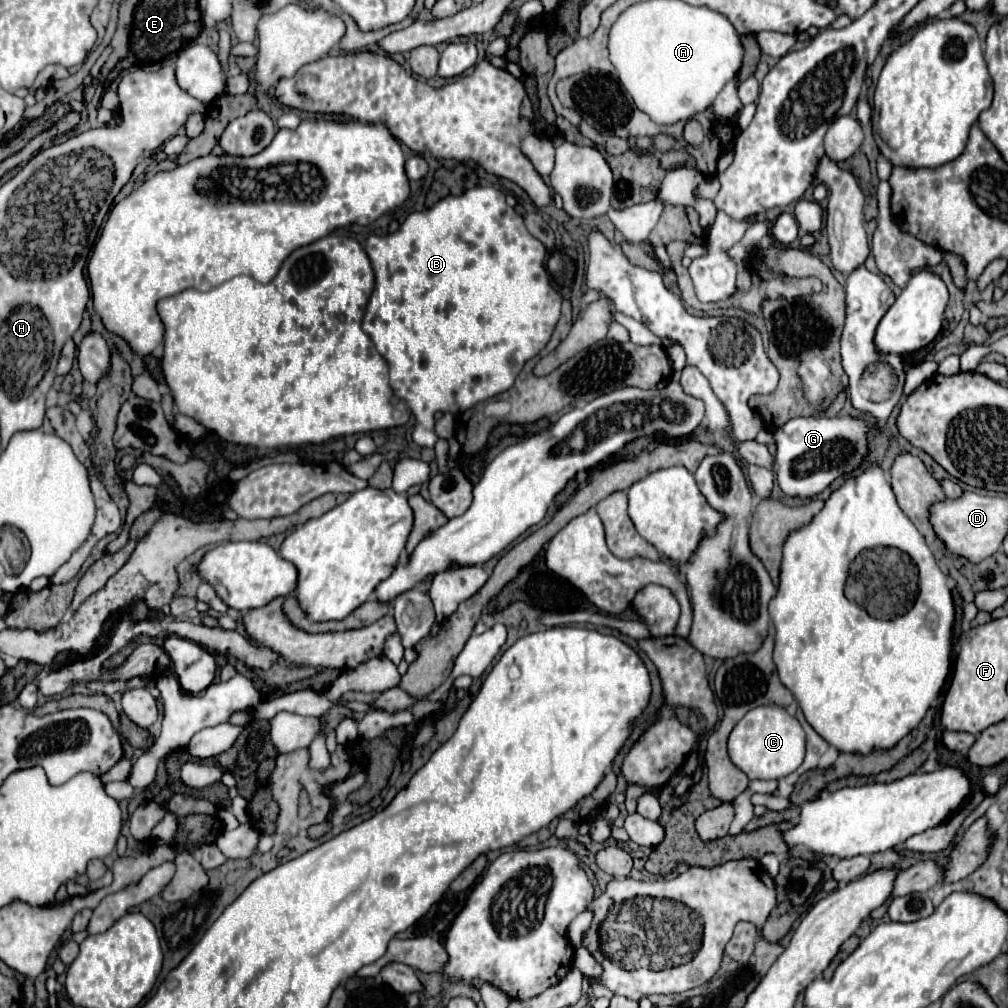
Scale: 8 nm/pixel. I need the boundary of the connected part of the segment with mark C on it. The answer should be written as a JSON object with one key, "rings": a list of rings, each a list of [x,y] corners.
{"rings":[[[780,706],[752,708],[730,732],[728,754],[748,780],[778,780],[792,774],[804,760],[804,730],[800,722]]]}

